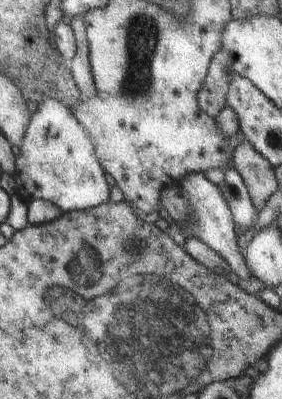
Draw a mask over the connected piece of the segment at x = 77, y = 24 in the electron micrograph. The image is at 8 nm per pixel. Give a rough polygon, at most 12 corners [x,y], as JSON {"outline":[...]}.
{"outline":[[82,17],[69,19],[78,37],[79,51],[71,69],[83,99],[96,89],[90,70],[88,37]]}

